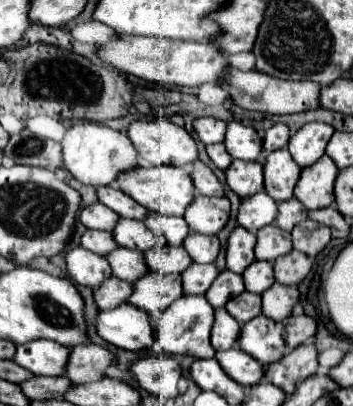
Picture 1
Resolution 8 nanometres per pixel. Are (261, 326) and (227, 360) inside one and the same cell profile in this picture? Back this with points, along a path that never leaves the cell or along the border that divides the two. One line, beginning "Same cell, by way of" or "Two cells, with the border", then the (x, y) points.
Two cells, with the border (235, 346), (238, 346), (242, 351), (245, 351), (265, 366)

